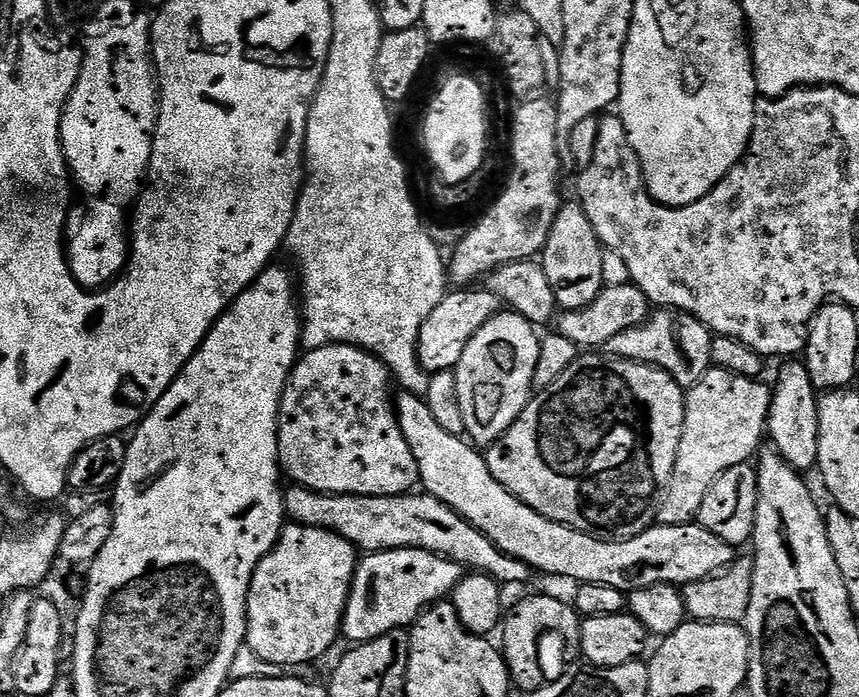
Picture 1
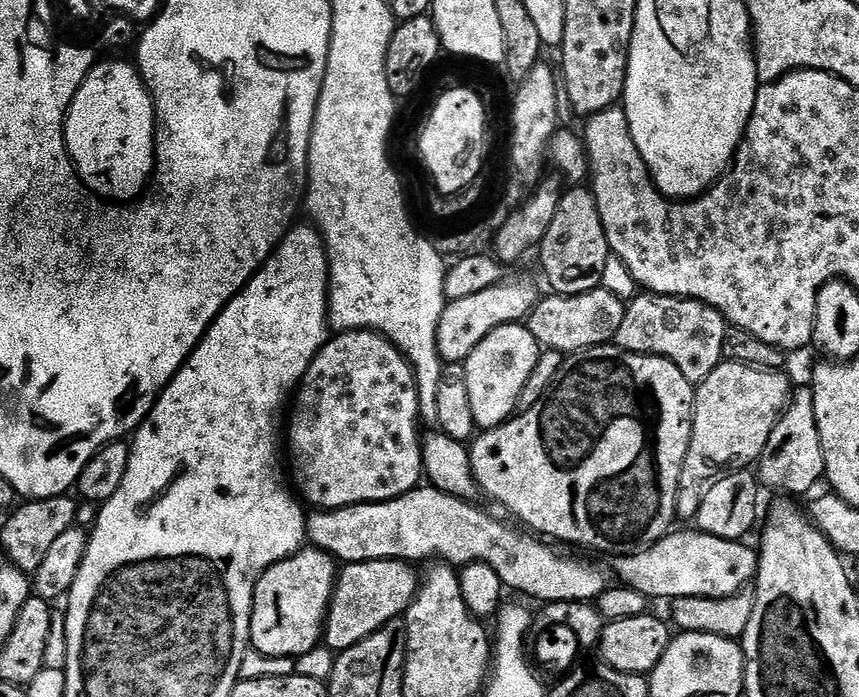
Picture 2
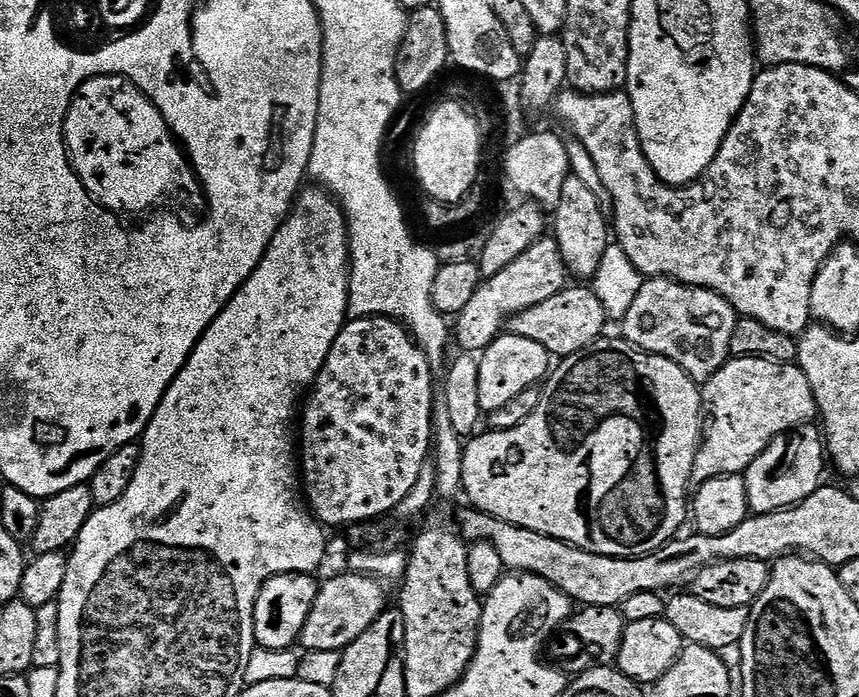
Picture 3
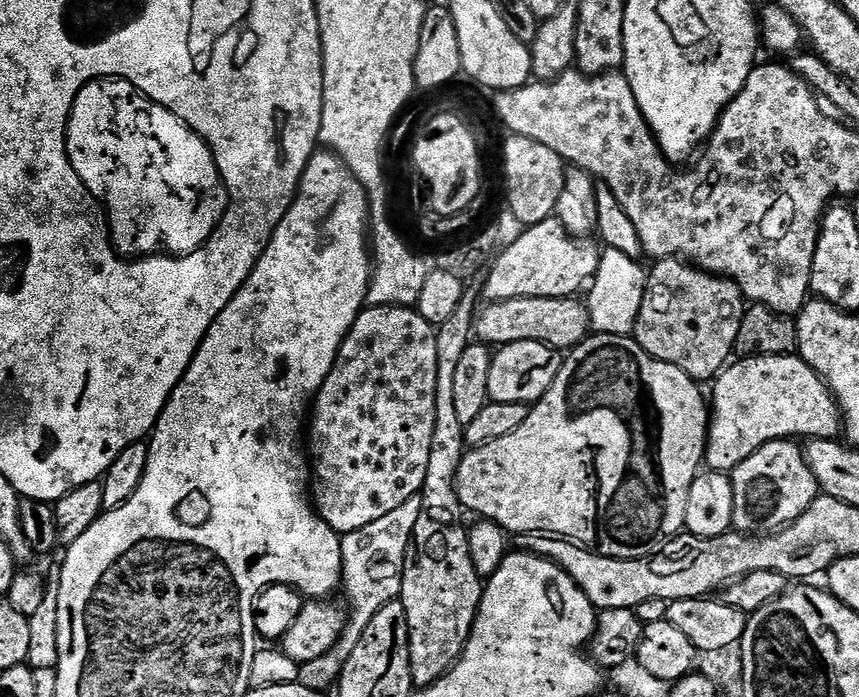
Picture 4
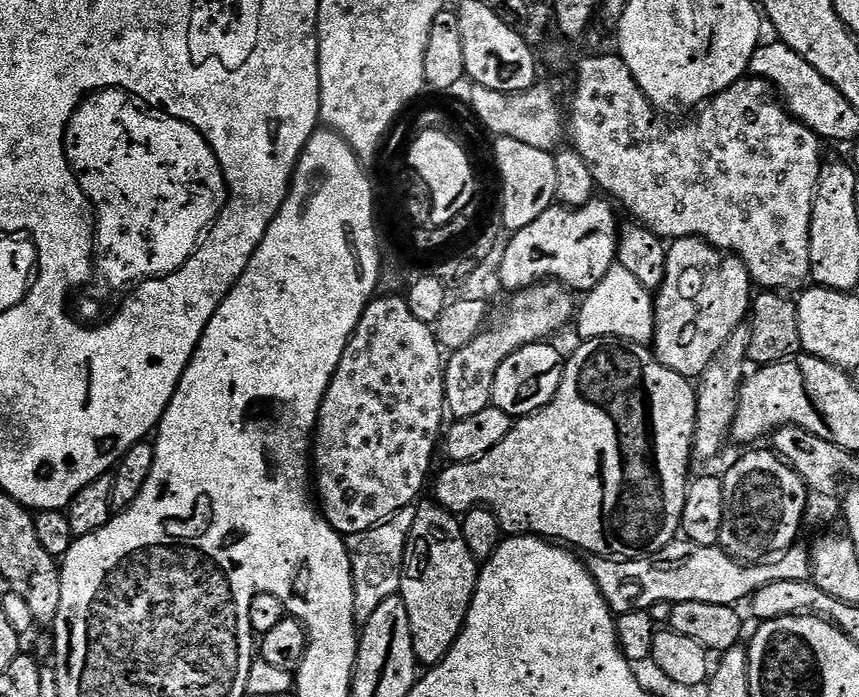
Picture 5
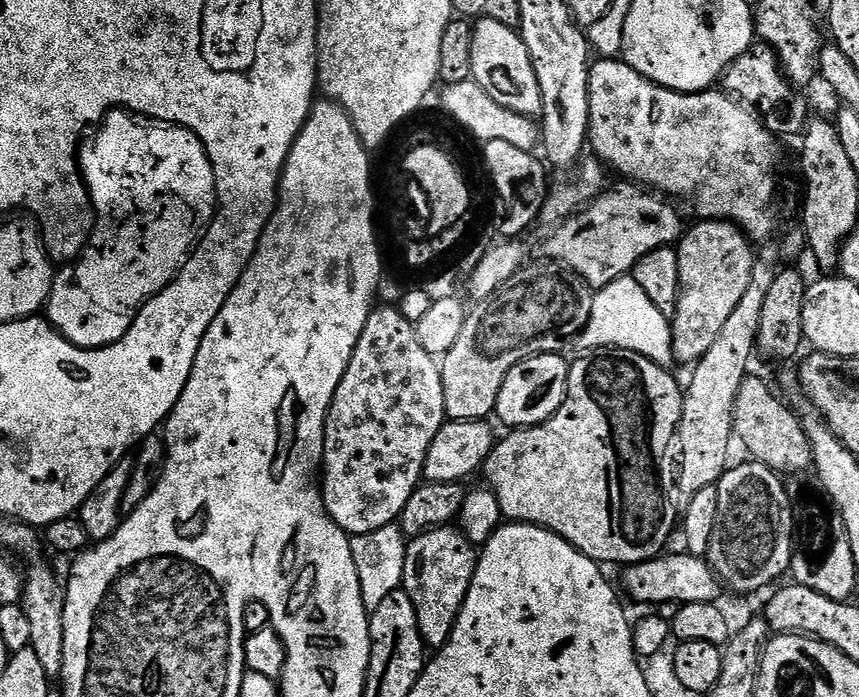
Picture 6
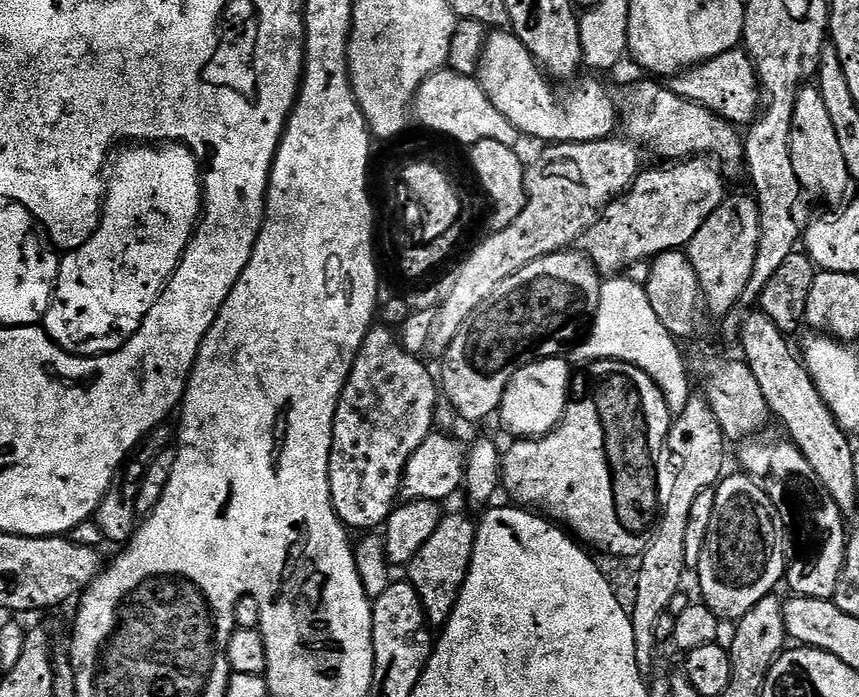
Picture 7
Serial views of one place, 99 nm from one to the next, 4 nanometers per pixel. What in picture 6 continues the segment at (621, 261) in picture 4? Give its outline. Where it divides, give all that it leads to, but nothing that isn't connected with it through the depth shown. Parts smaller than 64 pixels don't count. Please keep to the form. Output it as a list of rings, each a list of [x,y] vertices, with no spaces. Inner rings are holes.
[[[630,274],[610,282],[610,286],[599,289],[593,295],[588,325],[580,333],[578,344],[581,344],[584,347],[581,349],[584,350],[595,350],[598,348],[634,350],[638,354],[650,358],[650,362],[655,364],[668,366],[673,363],[672,326],[669,317],[664,316],[662,310],[658,310],[658,306],[654,306],[654,302],[650,302],[650,298],[646,298],[646,290],[642,290],[642,286],[638,286],[638,282],[634,282],[634,278]]]

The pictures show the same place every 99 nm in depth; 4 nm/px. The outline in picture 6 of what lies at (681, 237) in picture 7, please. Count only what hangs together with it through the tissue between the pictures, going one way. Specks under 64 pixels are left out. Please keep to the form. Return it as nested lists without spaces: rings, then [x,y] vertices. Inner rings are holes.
[[[620,182],[616,192],[601,192],[588,207],[553,227],[544,244],[544,252],[548,255],[545,257],[578,273],[589,288],[605,288],[610,282],[629,275],[646,254],[679,241],[686,224],[680,221],[675,206],[671,199],[655,191],[631,182]]]

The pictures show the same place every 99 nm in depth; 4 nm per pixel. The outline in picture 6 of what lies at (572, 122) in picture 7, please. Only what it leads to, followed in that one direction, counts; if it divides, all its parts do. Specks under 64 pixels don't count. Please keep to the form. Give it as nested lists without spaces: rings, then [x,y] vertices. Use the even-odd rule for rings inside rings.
[[[476,20],[472,30],[472,79],[498,106],[514,110],[523,116],[539,117],[542,110],[542,94],[538,86],[538,74],[530,62],[523,38],[514,28],[502,26],[502,22]]]

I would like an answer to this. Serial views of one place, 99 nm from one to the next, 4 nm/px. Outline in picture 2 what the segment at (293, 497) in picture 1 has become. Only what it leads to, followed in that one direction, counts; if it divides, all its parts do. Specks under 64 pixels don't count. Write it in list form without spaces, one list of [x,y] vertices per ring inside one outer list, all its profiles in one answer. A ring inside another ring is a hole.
[[[417,486],[401,496],[393,496],[387,500],[375,500],[369,504],[355,504],[345,508],[329,508],[312,510],[307,513],[307,539],[311,547],[321,548],[341,565],[352,563],[374,562],[375,560],[402,560],[417,562],[443,562],[449,566],[466,564],[485,564],[498,574],[505,589],[521,592],[532,600],[540,600],[544,604],[558,602],[595,602],[610,586],[610,580],[596,564],[587,564],[584,560],[575,560],[572,556],[563,556],[555,552],[551,543],[529,534],[527,531],[515,532],[508,524],[495,520],[488,512],[479,508],[479,503],[463,500],[457,496],[446,494],[431,486]]]

